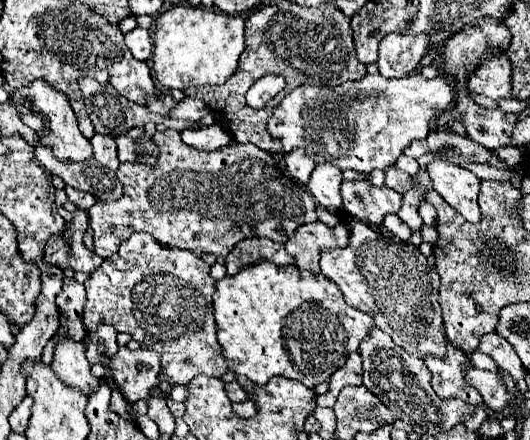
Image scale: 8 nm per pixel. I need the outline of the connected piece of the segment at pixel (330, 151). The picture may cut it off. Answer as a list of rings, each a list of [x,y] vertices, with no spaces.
[[[380,73],[366,75],[360,81],[344,83],[336,89],[302,85],[288,93],[282,103],[272,111],[272,117],[266,123],[268,133],[282,143],[280,153],[290,153],[294,149],[304,149],[316,163],[334,163],[340,169],[356,169],[360,173],[372,173],[374,169],[388,169],[396,163],[402,151],[418,139],[424,139],[430,131],[430,121],[448,109],[454,101],[452,79],[434,77],[426,79],[418,73],[402,79],[386,79]]]

